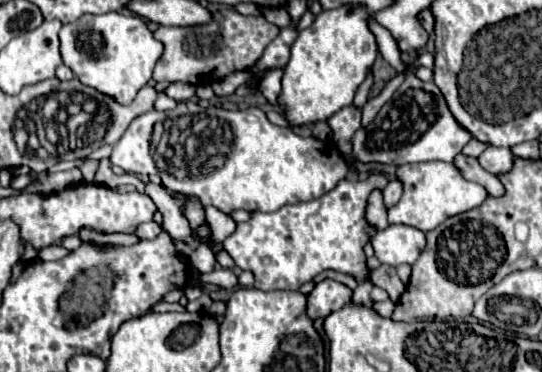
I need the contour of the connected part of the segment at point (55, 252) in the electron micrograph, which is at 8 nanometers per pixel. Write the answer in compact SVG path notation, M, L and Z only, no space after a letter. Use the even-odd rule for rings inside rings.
M55 243L51 246L45 247L39 251L38 257L42 261L56 261L63 259L70 253L69 250L62 247L60 244Z

